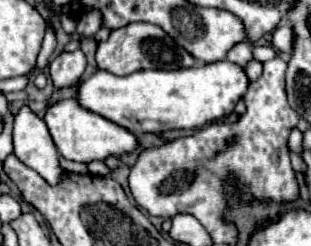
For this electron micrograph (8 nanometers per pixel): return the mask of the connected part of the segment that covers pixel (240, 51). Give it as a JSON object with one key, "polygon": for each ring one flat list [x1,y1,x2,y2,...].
{"polygon":[[241,42,241,44,233,46,229,50,229,54,227,54,227,60,237,64,237,66,241,66,241,68,245,68,251,58,253,58,253,46,247,44,247,42]]}

